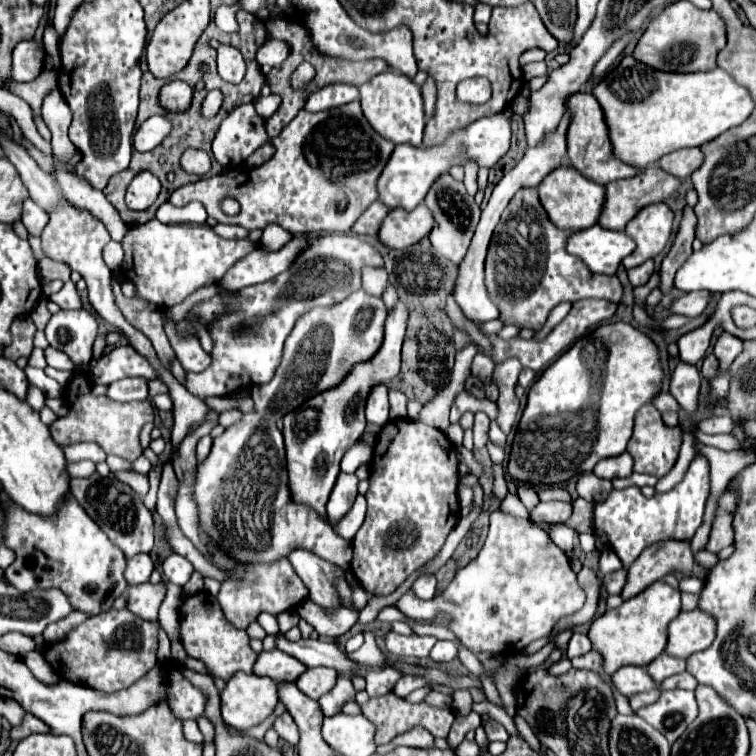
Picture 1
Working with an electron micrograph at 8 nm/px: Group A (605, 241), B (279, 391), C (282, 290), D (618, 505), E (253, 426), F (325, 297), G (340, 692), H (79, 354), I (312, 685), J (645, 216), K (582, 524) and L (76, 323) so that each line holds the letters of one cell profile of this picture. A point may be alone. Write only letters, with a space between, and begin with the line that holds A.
A
B E
C F
D
G
H L
I
J
K

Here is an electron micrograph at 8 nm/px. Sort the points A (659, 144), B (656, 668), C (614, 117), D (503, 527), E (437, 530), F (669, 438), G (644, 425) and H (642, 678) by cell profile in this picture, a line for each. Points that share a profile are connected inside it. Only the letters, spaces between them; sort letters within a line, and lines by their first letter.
A C
B
D
E
F G
H

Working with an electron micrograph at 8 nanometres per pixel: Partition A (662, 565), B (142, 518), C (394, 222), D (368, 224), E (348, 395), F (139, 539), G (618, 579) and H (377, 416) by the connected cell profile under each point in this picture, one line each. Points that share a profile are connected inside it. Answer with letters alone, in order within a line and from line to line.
A
B F
C
D
E
G
H

